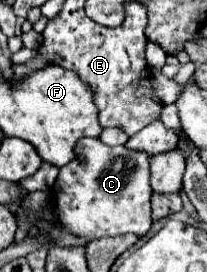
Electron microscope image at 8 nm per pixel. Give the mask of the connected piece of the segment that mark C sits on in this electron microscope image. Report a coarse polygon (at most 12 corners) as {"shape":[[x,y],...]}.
{"shape":[[80,140],[60,226],[88,240],[152,226],[148,156]]}

